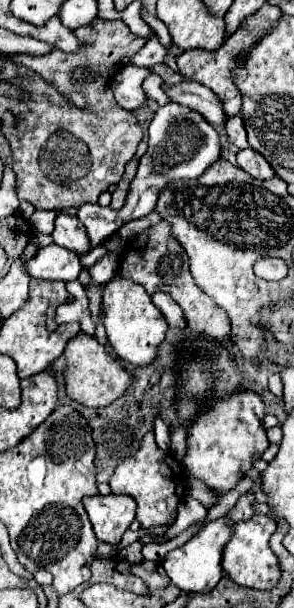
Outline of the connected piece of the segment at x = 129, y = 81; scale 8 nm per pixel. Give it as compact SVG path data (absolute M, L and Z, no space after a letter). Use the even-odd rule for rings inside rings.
M125 65L121 71L117 71L117 75L111 81L111 89L115 93L119 107L127 111L139 111L147 107L147 95L141 89L141 83L149 73L151 71L147 71L145 67L133 65Z

